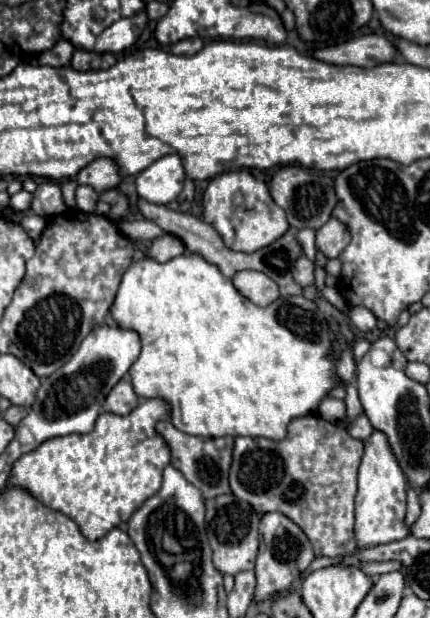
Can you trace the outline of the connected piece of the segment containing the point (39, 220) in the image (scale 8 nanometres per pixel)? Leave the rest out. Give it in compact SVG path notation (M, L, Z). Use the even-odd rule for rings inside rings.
M22 214L20 220L18 220L18 224L20 224L24 230L28 230L30 238L32 238L34 242L38 242L38 240L40 240L40 234L42 234L42 230L44 230L44 226L46 226L46 220L44 220L42 216L36 216L36 214Z

